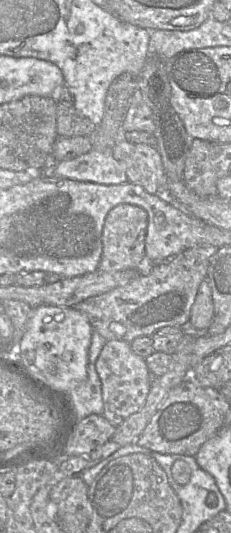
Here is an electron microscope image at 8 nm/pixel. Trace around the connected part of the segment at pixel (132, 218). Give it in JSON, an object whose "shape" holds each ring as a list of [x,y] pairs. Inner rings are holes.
{"shape":[[[120,204],[113,207],[106,216],[102,233],[103,252],[99,270],[116,272],[137,269],[146,264],[145,237],[148,215],[139,206]]]}

